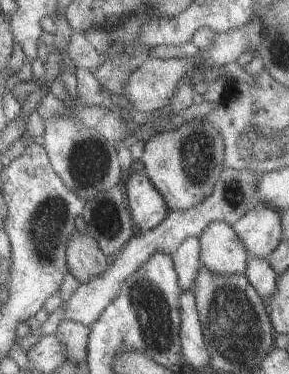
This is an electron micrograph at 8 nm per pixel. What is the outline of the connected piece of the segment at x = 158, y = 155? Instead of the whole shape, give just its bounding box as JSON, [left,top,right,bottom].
[141,116,224,212]

